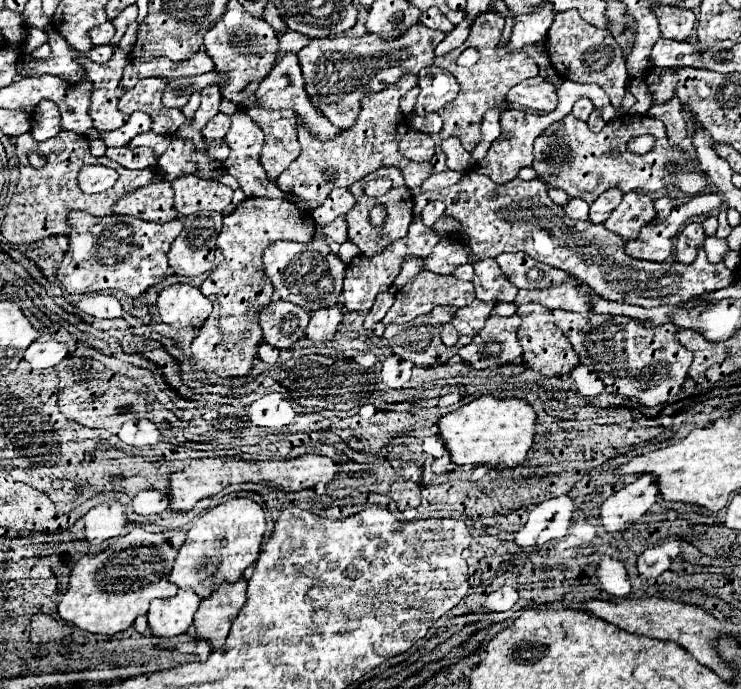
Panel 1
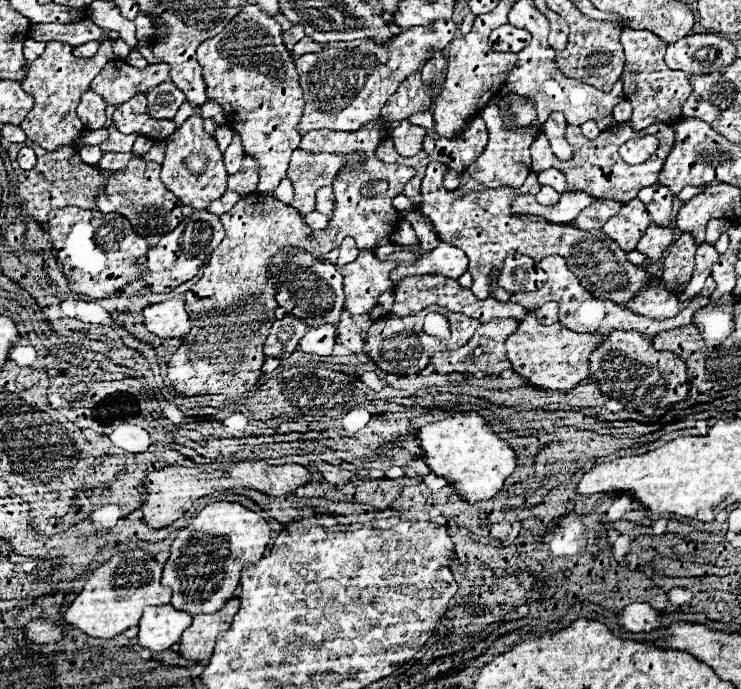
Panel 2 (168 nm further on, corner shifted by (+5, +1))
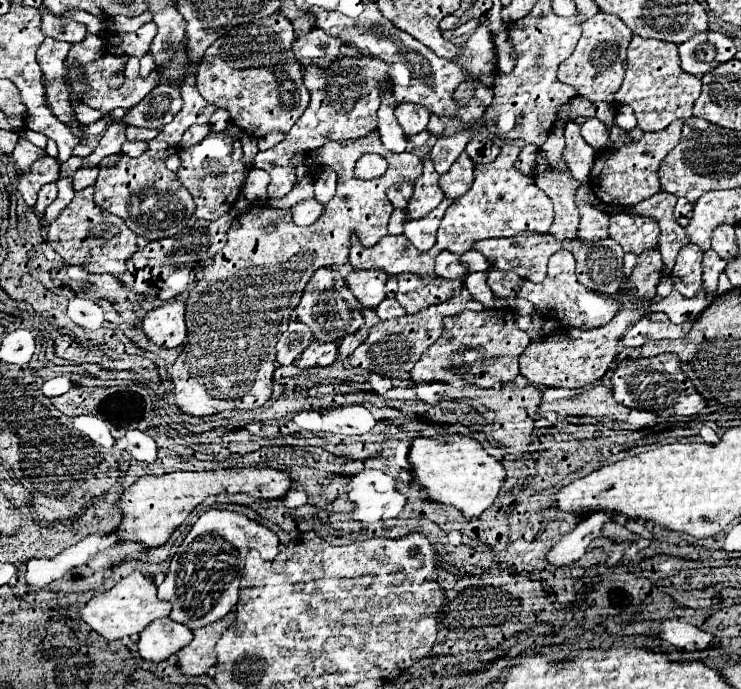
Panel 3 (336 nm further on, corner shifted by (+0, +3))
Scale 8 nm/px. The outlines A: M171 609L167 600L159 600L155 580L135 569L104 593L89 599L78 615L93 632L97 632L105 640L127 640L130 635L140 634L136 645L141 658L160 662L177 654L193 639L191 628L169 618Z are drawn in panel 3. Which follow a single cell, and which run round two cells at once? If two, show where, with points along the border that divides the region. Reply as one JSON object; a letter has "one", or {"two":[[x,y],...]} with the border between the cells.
{"A":{"two":[[168,617],[164,616],[155,619],[140,634]]}}

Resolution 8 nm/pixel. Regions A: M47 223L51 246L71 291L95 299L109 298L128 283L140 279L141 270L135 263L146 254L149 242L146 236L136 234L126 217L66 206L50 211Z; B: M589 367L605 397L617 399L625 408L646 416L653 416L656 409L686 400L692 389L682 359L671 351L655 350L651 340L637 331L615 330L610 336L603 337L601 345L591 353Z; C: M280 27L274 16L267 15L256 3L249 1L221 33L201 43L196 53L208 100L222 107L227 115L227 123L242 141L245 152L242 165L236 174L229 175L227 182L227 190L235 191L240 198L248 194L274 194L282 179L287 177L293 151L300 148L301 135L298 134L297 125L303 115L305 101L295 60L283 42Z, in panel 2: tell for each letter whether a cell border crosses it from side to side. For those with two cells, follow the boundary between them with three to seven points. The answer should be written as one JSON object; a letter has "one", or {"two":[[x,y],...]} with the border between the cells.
{"A":"one","B":"one","C":{"two":[[245,154],[247,153],[258,163],[258,182],[256,188],[258,192]]}}

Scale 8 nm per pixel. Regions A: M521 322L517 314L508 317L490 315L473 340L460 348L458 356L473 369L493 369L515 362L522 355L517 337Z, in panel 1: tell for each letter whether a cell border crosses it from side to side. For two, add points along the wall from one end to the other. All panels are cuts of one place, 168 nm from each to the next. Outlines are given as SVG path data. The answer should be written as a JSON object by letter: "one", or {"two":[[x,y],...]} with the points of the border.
{"A":"one"}

